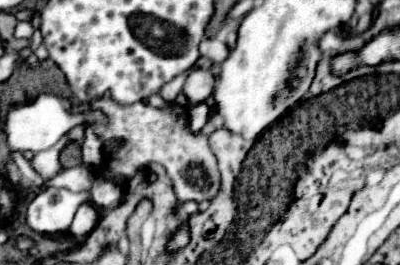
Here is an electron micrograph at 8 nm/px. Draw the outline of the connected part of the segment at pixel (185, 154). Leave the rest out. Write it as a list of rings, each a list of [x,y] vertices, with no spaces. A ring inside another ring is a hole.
[[[103,97],[99,101],[91,101],[91,109],[101,109],[109,117],[107,125],[95,127],[95,133],[101,137],[107,149],[107,165],[109,165],[107,175],[115,177],[117,181],[131,179],[135,175],[135,169],[141,169],[143,165],[149,165],[149,163],[159,163],[167,169],[175,195],[181,203],[187,203],[187,201],[201,203],[205,199],[211,201],[217,195],[219,183],[221,183],[217,159],[209,149],[207,137],[203,133],[191,133],[187,125],[187,115],[181,107],[165,113],[143,101],[133,103],[133,107],[121,107],[113,99]],[[117,139],[121,139],[123,145],[109,145],[111,141],[117,141]],[[193,169],[197,169],[201,175],[191,173]]]

